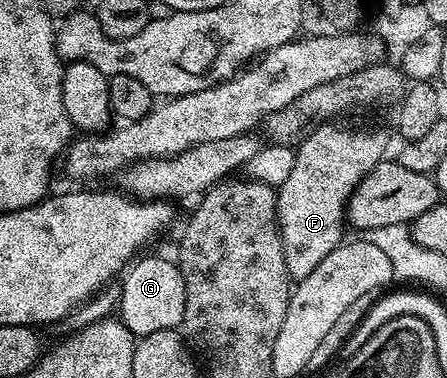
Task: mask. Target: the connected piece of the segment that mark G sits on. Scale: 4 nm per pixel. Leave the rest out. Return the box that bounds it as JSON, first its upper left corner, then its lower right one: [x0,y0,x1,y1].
[119,257,185,337]

